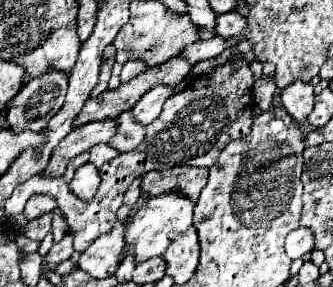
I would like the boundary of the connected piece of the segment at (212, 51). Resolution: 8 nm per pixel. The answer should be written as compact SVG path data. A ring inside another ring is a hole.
M215 35L213 39L207 39L207 41L195 41L191 43L189 47L185 47L177 57L185 59L187 63L195 65L199 61L205 61L205 59L213 59L217 57L219 53L223 53L223 49L227 49L229 43L223 41L221 35Z

